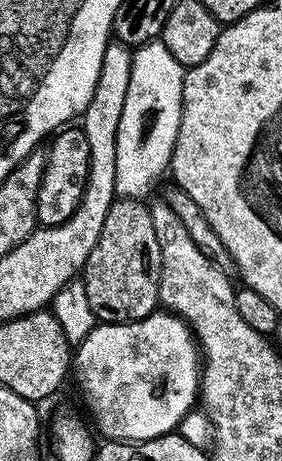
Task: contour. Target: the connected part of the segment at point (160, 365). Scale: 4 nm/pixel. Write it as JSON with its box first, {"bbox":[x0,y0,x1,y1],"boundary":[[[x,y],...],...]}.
{"bbox":[76,310,200,442],"boundary":[[[155,310],[148,318],[137,320],[131,324],[99,323],[90,331],[88,338],[84,338],[84,342],[77,345],[76,372],[77,368],[78,384],[82,387],[83,394],[86,395],[86,404],[90,407],[90,412],[94,415],[99,430],[106,435],[107,441],[128,440],[133,442],[135,440],[151,440],[157,436],[167,436],[169,432],[175,431],[181,425],[182,419],[195,407],[200,396],[200,349],[196,343],[196,337],[182,317],[165,310]]]}

